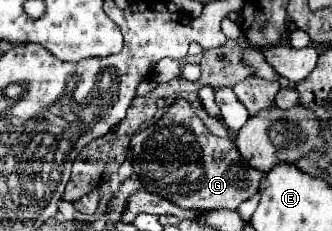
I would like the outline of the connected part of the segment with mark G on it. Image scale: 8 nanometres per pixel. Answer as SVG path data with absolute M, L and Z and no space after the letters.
M176 98L158 122L136 132L130 144L134 174L144 182L144 188L186 210L236 210L244 200L250 200L258 192L260 178L264 176L264 172L242 162L240 152L230 138L214 136L184 98Z

